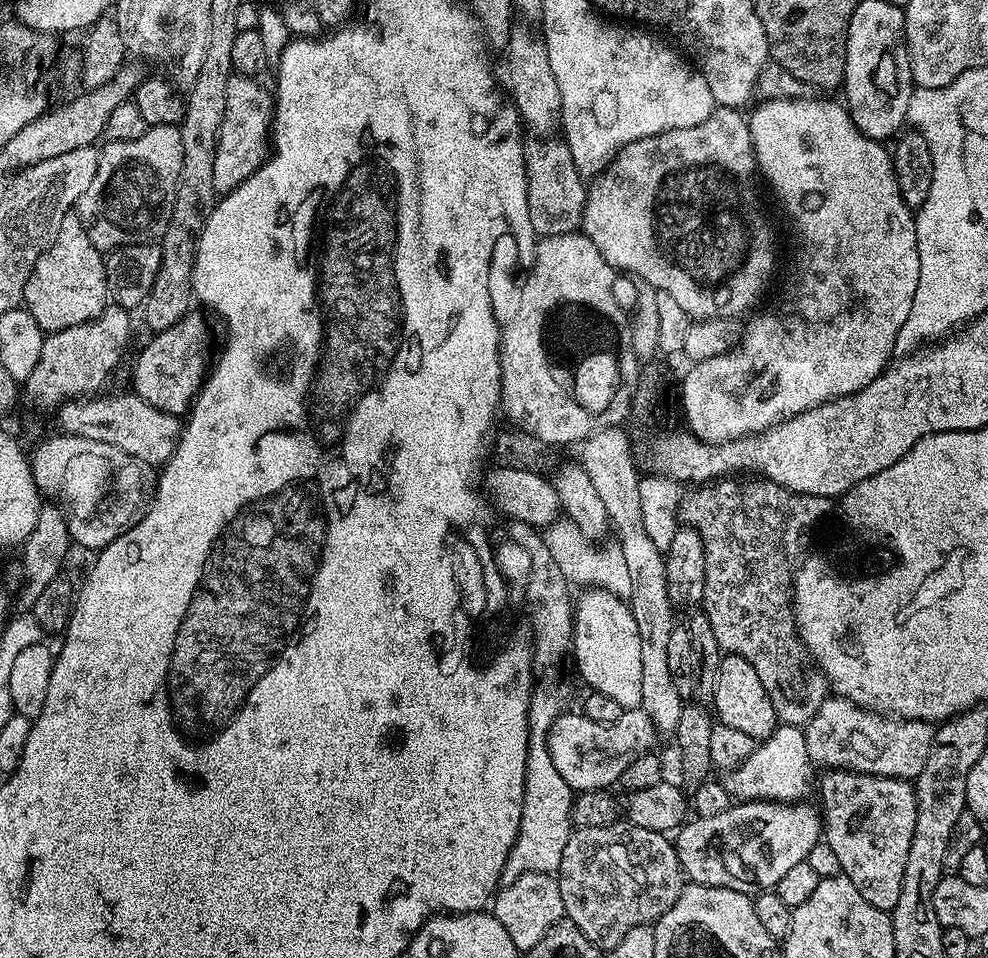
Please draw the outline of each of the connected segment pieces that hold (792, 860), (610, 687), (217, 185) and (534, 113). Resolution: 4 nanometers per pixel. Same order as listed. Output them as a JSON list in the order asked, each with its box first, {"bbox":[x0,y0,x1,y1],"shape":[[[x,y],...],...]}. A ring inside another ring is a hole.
[{"bbox":[674,800,822,894],"shape":[[[745,800],[743,802],[733,803],[731,808],[728,808],[722,814],[716,814],[714,818],[702,818],[696,816],[689,819],[675,833],[674,843],[676,845],[676,853],[680,859],[680,866],[684,870],[685,877],[693,884],[705,884],[706,886],[718,886],[726,890],[738,890],[749,894],[759,894],[765,890],[775,889],[776,883],[792,869],[793,866],[805,863],[810,854],[810,850],[814,850],[814,846],[821,843],[822,840],[822,816],[819,811],[816,812],[808,805],[808,802],[773,802],[771,800]]]},{"bbox":[572,587,642,710],"shape":[[[585,587],[575,597],[572,613],[572,647],[576,668],[593,692],[607,694],[626,710],[642,702],[642,649],[638,643],[638,622],[631,607],[612,593]],[[592,596],[592,604],[588,604]]]},{"bbox":[214,74,274,194],"shape":[[[235,74],[226,82],[226,110],[222,110],[222,126],[214,150],[214,190],[218,194],[233,192],[260,169],[269,155],[274,96],[260,82],[255,76]]]},{"bbox":[507,31,562,137],"shape":[[[513,31],[507,45],[508,52],[508,88],[507,95],[516,106],[523,127],[529,133],[536,132],[539,137],[547,137],[557,131],[560,121],[560,107],[562,100],[559,97],[558,84],[550,68],[547,57],[547,46],[543,39],[531,36],[528,32]]]}]

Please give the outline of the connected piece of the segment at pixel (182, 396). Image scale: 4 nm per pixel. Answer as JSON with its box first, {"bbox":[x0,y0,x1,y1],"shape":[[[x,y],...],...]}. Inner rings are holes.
{"bbox":[131,310,210,417],"shape":[[[190,310],[174,326],[155,333],[151,339],[132,364],[131,391],[158,410],[183,417],[191,409],[210,368],[208,324],[196,310]]]}

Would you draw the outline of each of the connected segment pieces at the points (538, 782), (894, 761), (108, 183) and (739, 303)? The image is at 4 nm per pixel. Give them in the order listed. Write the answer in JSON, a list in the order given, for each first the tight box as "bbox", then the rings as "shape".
[{"bbox":[500,680,572,884],"shape":[[[552,680],[542,686],[533,687],[528,711],[528,753],[526,754],[526,786],[522,802],[522,822],[518,826],[518,838],[510,850],[500,875],[500,884],[518,882],[522,874],[531,872],[559,873],[562,850],[572,837],[572,787],[558,774],[554,761],[550,758],[548,735],[550,726],[559,716],[563,716],[568,704],[568,688],[560,680]]]},{"bbox":[803,695,934,782],"shape":[[[838,695],[822,702],[818,714],[810,718],[803,733],[806,750],[817,769],[841,768],[847,772],[909,782],[922,774],[922,766],[926,766],[926,758],[930,758],[930,746],[934,742],[934,728],[927,720],[901,720],[871,712],[869,708],[860,708]]]},{"bbox":[74,124,182,254],"shape":[[[153,124],[149,126],[147,130],[142,134],[142,138],[130,138],[130,142],[118,142],[117,140],[108,140],[105,143],[105,148],[102,147],[98,152],[98,159],[96,161],[96,173],[94,174],[94,178],[90,181],[90,186],[86,186],[86,190],[82,190],[82,194],[76,200],[76,207],[74,209],[77,216],[80,217],[80,221],[82,222],[82,226],[86,226],[86,234],[90,234],[90,242],[94,242],[94,246],[99,250],[102,254],[108,254],[112,252],[113,249],[130,246],[131,244],[150,244],[156,241],[159,241],[160,237],[164,235],[164,231],[166,230],[166,226],[170,222],[170,218],[172,217],[172,207],[174,206],[174,198],[176,197],[176,187],[178,186],[178,182],[180,181],[180,175],[182,174],[182,138],[180,137],[180,129],[177,125],[174,124]]]},{"bbox":[582,106,776,321],"shape":[[[716,106],[710,116],[696,126],[666,130],[657,136],[630,142],[616,152],[604,171],[586,188],[582,231],[590,238],[590,242],[594,242],[594,246],[598,246],[602,258],[606,258],[611,268],[621,273],[629,272],[630,275],[637,276],[637,281],[648,284],[657,292],[670,294],[670,298],[676,299],[678,306],[682,306],[682,310],[686,310],[686,314],[693,321],[731,321],[734,316],[740,316],[743,312],[751,313],[757,307],[755,304],[759,302],[760,295],[767,290],[768,283],[772,280],[772,271],[776,268],[776,236],[772,233],[767,218],[764,217],[764,208],[760,205],[759,194],[756,193],[756,180],[758,184],[756,155],[750,138],[748,120],[740,115],[737,109]]]}]

